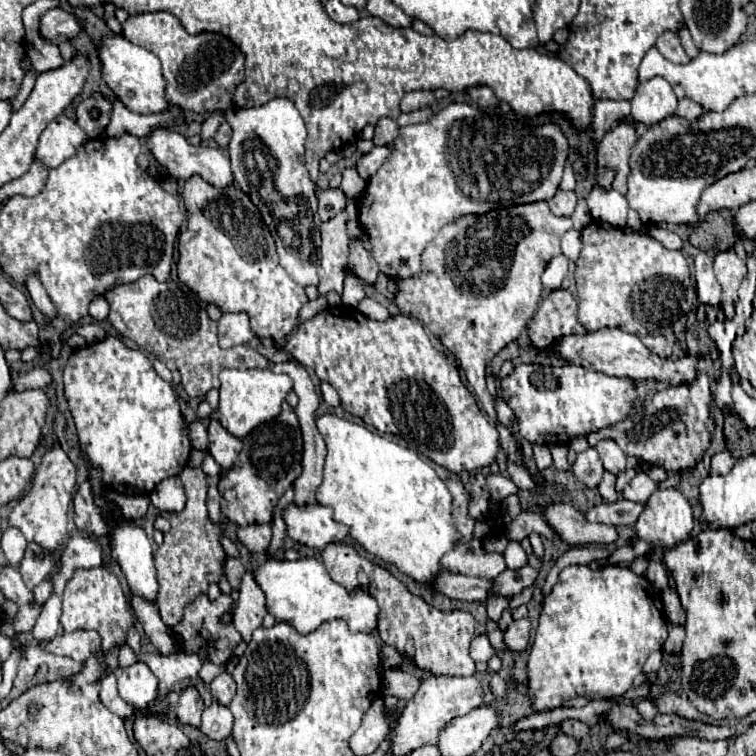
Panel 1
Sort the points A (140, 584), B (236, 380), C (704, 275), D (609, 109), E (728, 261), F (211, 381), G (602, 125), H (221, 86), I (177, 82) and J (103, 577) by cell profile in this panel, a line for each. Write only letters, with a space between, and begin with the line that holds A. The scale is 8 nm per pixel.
A
B
C
D G
E
F
H I
J

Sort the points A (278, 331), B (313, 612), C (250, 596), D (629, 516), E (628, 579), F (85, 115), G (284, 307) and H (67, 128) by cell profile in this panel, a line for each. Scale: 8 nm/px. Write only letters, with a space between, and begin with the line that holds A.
A G
B
C
D
E
F
H

